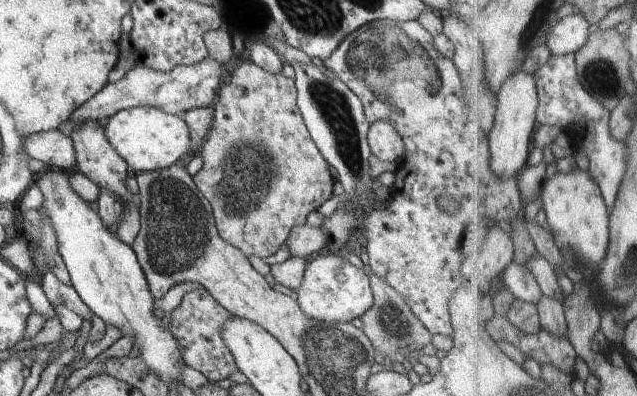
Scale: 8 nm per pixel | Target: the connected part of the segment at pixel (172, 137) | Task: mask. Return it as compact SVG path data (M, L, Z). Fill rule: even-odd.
M134 107L117 112L104 127L111 147L125 160L129 172L157 171L173 167L193 150L190 129L179 115L154 107Z

